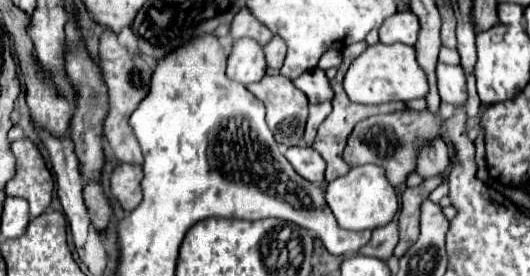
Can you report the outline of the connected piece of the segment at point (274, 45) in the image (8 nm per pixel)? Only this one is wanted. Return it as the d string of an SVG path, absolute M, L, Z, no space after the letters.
M274 36L268 42L268 46L264 46L264 52L266 52L266 60L270 68L282 68L282 62L286 56L286 44L284 40L280 40L280 36Z

